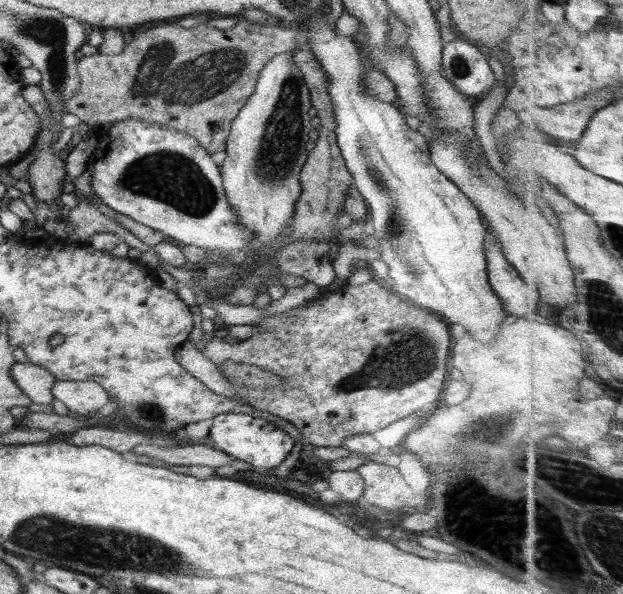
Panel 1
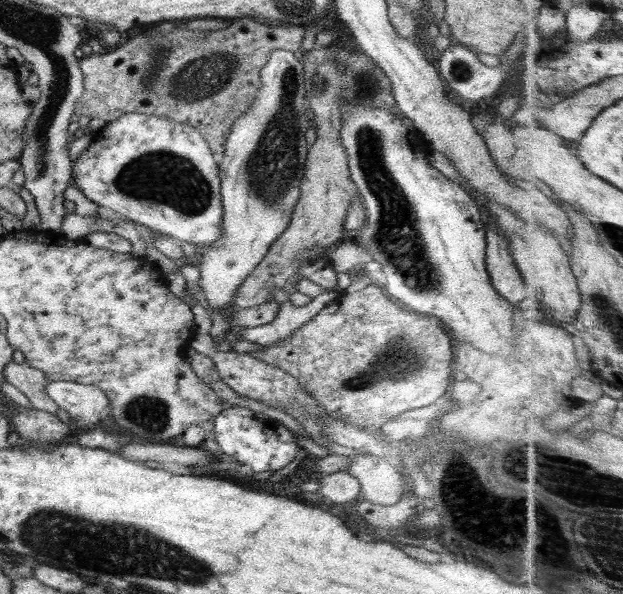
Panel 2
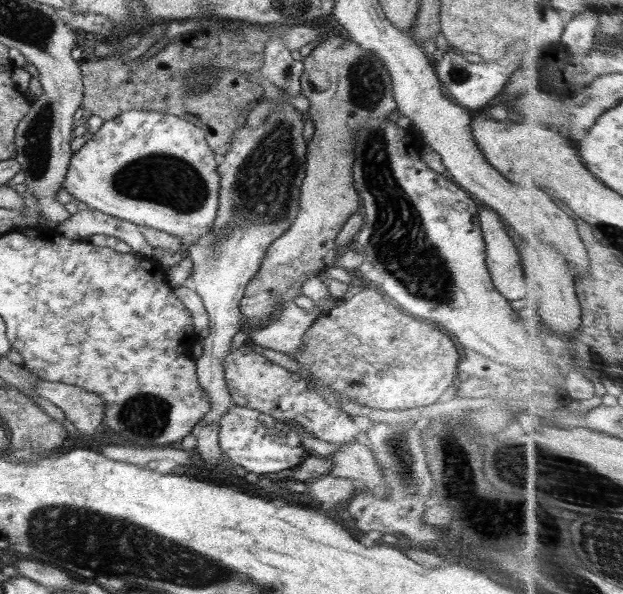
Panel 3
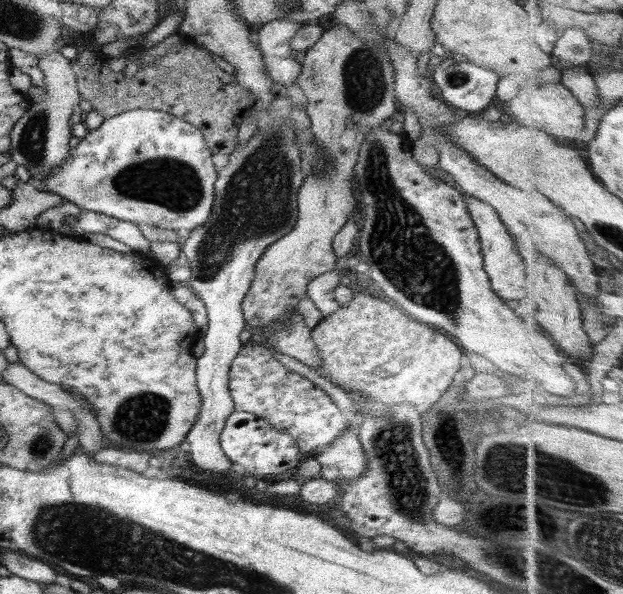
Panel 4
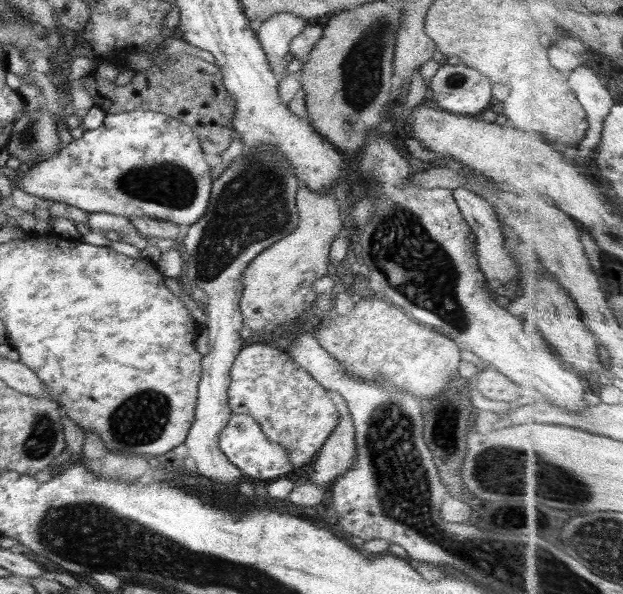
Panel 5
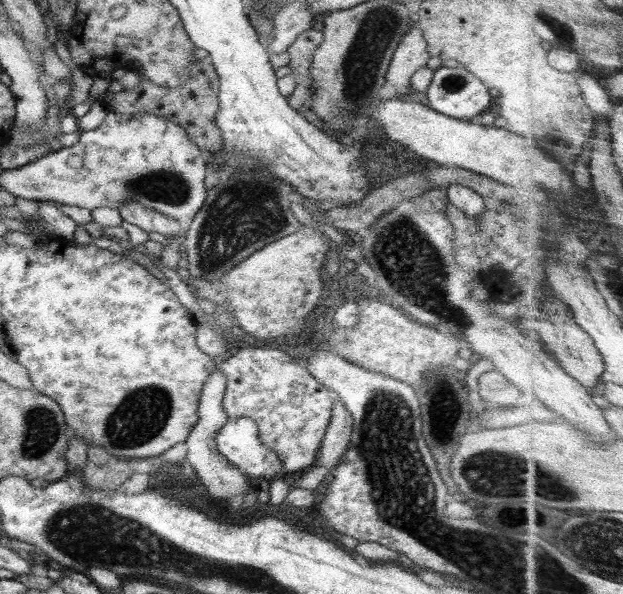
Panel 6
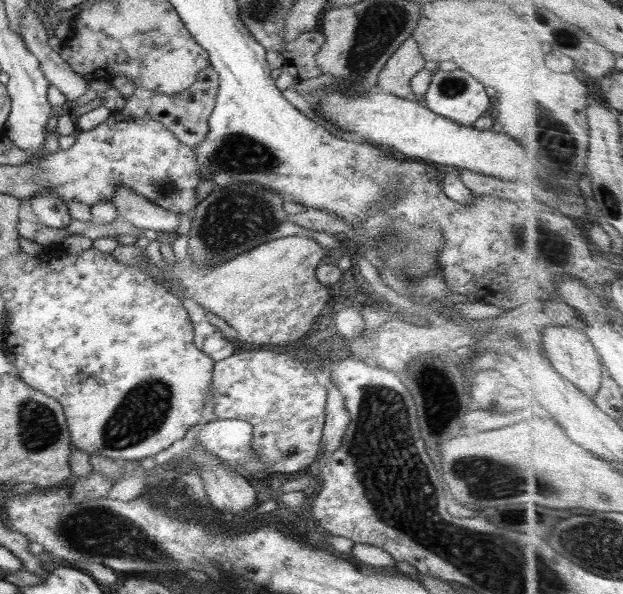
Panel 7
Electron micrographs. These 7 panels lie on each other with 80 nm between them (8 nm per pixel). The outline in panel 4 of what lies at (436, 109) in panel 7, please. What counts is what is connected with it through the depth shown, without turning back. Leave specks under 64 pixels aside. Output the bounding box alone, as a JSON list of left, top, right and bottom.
[431,55,500,114]

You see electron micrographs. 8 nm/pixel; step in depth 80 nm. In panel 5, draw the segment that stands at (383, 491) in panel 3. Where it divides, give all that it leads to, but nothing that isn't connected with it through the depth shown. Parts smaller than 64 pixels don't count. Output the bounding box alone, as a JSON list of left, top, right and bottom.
[308,416,355,484]

